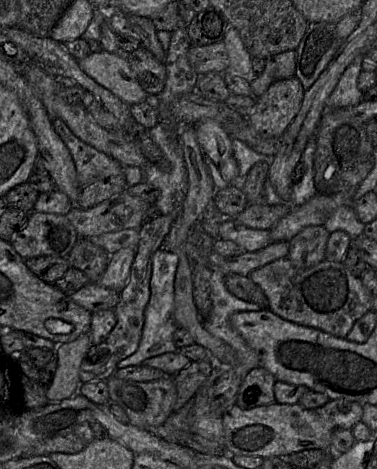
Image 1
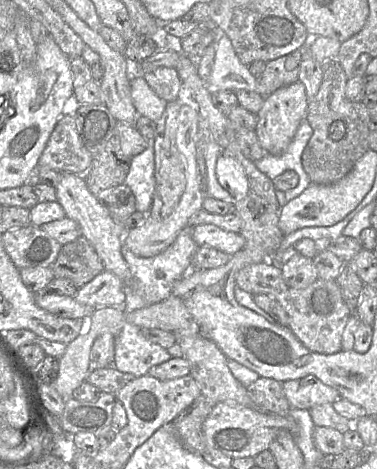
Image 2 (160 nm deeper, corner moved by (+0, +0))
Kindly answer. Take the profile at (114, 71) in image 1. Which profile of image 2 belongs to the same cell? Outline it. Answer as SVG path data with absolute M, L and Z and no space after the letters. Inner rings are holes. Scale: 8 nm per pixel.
M135 76L129 83L130 95L138 115L156 123L163 115L168 102L151 89L143 76Z

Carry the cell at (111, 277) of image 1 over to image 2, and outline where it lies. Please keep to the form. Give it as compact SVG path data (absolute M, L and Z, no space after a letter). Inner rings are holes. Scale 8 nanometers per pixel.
M103 270L90 282L78 289L74 296L81 304L92 308L122 306L126 300L124 283L115 274Z

